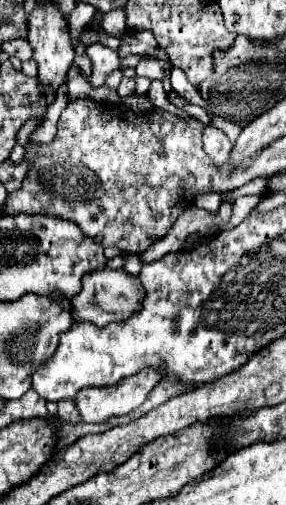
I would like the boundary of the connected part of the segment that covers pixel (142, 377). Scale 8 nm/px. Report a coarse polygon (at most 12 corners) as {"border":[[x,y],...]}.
{"border":[[140,371],[120,387],[74,397],[86,423],[104,423],[140,407],[160,375]]}

